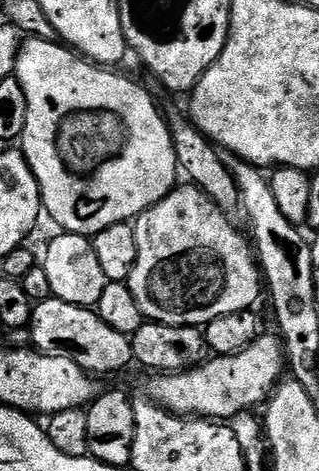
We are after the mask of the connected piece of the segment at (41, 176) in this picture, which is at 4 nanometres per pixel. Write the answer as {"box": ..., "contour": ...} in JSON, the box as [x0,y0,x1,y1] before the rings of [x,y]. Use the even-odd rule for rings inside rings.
{"box":[16,37,180,237],"contour":[[[33,37],[27,38],[23,42],[19,53],[18,53],[18,65],[16,68],[16,78],[20,81],[20,85],[24,89],[24,97],[28,97],[28,125],[24,125],[24,133],[20,140],[20,150],[23,155],[26,156],[28,165],[32,169],[32,173],[36,177],[36,181],[40,185],[40,193],[42,194],[42,205],[47,216],[51,215],[56,222],[59,223],[61,230],[63,232],[69,233],[71,235],[84,235],[87,237],[93,237],[101,233],[104,229],[108,229],[108,225],[116,225],[117,223],[124,223],[127,221],[137,220],[138,216],[143,215],[148,208],[152,205],[156,205],[161,199],[170,191],[173,191],[176,184],[179,182],[180,170],[178,168],[176,149],[173,148],[173,139],[170,136],[169,125],[167,120],[164,118],[163,112],[158,112],[158,107],[154,104],[153,99],[150,97],[149,93],[146,91],[141,91],[136,84],[130,79],[125,79],[122,75],[113,75],[113,70],[103,69],[101,66],[95,65],[93,62],[87,61],[83,56],[75,53],[71,48],[63,45],[61,42],[53,43],[52,41],[44,41],[43,39],[35,39]]]}

